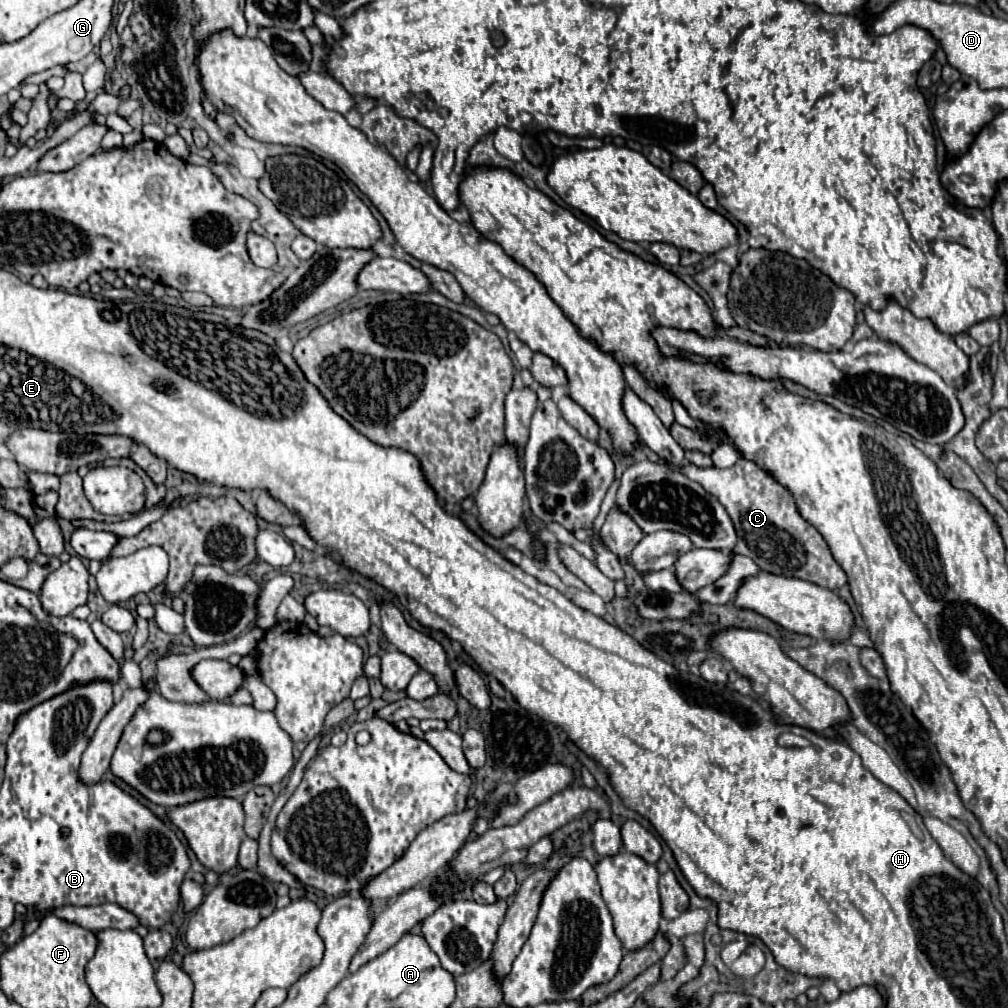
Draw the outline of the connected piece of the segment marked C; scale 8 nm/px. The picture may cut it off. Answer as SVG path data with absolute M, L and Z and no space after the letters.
M740 458L726 470L716 466L698 468L690 464L682 468L682 474L704 486L706 492L714 494L724 504L738 534L738 544L734 548L736 554L752 558L762 570L776 576L808 580L830 590L840 590L846 584L844 570L832 558L822 534L798 514L792 494L754 462Z

